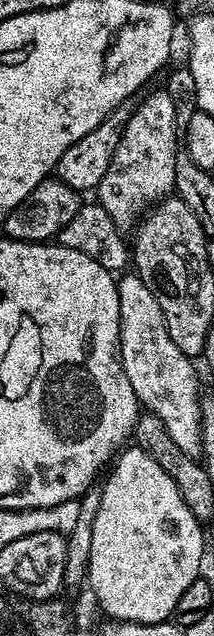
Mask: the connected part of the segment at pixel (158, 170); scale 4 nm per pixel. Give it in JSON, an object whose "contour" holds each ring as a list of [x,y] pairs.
{"contour":[[[158,88],[139,106],[131,109],[130,119],[125,122],[126,127],[112,156],[112,164],[108,164],[108,172],[104,172],[104,180],[100,180],[96,191],[98,205],[108,212],[108,216],[112,216],[118,229],[123,232],[129,231],[155,202],[174,194],[176,152],[180,149],[178,110],[166,89]]]}

